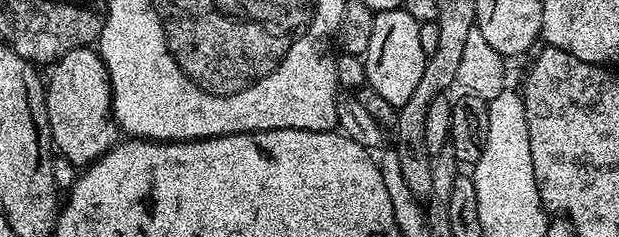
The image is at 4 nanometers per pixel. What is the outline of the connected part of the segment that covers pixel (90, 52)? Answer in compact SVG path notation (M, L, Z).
M93 46L72 49L63 59L53 64L54 71L45 80L46 88L46 112L48 113L48 125L50 126L50 141L53 150L59 156L62 155L77 169L85 169L91 163L97 161L101 155L108 153L119 142L120 128L112 114L114 98L110 92L110 78L108 69L104 65L101 55Z

